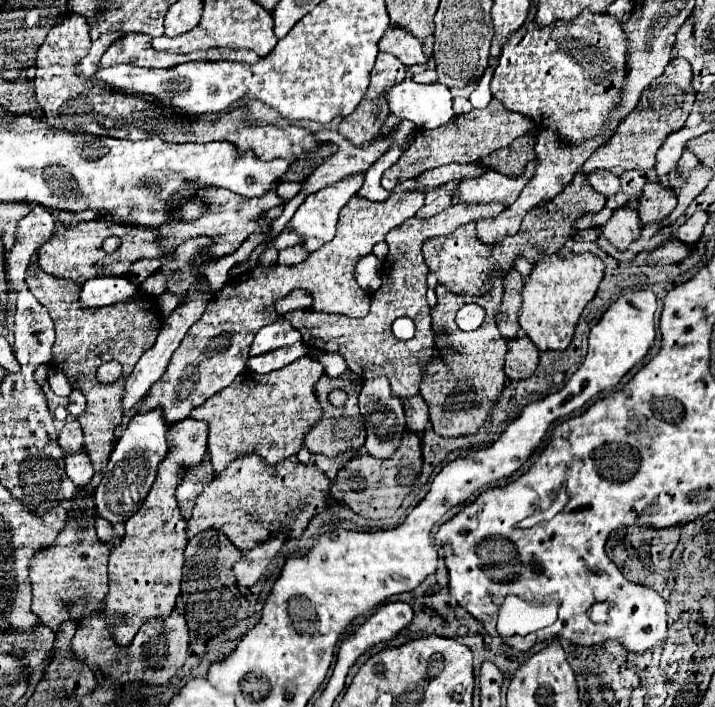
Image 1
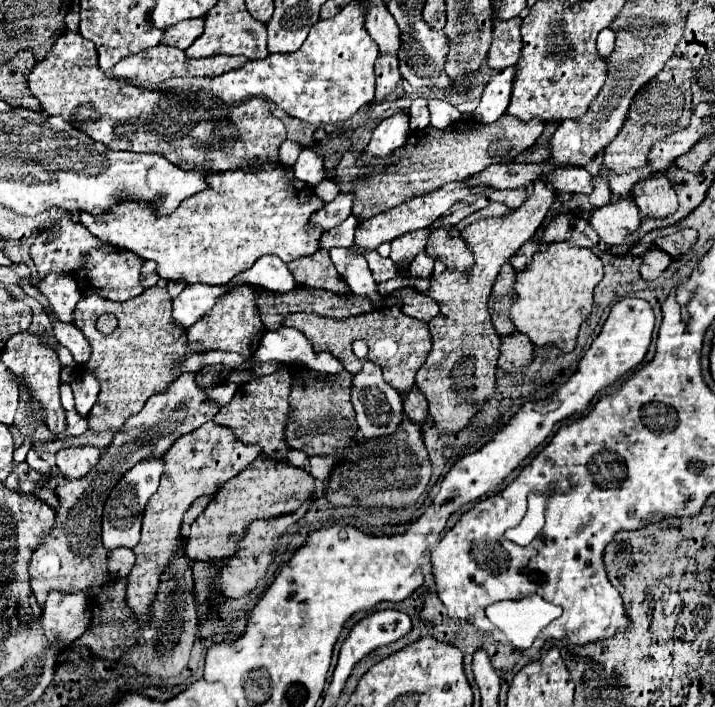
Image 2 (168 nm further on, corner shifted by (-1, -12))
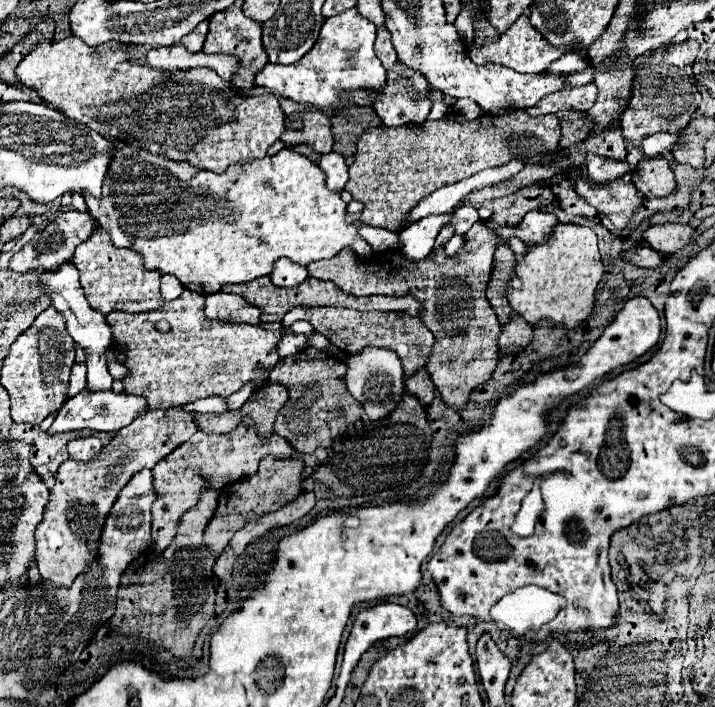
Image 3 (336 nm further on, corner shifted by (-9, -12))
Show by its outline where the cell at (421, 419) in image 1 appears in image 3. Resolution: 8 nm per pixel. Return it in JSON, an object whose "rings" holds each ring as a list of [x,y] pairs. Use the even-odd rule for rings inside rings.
{"rings":[[[421,368],[419,372],[405,376],[405,386],[411,394],[415,394],[423,404],[431,404],[431,400],[435,398],[435,386],[431,382],[431,376],[425,368]]]}

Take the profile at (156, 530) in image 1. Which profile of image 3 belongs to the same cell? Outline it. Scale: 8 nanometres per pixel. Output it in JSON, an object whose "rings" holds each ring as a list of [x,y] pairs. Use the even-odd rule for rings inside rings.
{"rings":[[[247,416],[243,418],[231,432],[227,434],[205,434],[195,432],[181,448],[175,448],[165,460],[161,460],[151,472],[153,472],[153,486],[157,500],[153,502],[151,514],[153,514],[153,548],[157,552],[163,552],[179,524],[179,516],[185,514],[193,504],[197,504],[199,494],[205,490],[221,490],[225,482],[247,478],[257,472],[257,466],[263,456],[279,456],[279,458],[291,458],[295,452],[291,450],[291,444],[285,442],[281,436],[271,434],[269,438],[259,438],[255,432],[253,420]]]}

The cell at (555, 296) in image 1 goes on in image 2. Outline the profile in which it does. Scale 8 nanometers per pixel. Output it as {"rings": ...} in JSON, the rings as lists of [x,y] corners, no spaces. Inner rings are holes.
{"rings":[[[549,244],[533,254],[531,264],[517,274],[517,300],[511,306],[515,328],[529,336],[535,346],[553,344],[563,352],[575,348],[577,332],[583,320],[591,314],[593,290],[603,278],[603,264],[591,250],[575,244]]]}

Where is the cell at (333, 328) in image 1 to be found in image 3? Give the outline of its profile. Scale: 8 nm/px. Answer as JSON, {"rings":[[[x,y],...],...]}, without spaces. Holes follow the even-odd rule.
{"rings":[[[293,308],[285,314],[283,326],[291,326],[297,320],[307,320],[311,326],[323,334],[333,346],[337,346],[341,352],[361,352],[365,344],[373,346],[383,346],[383,348],[393,348],[401,364],[405,368],[405,374],[413,374],[421,368],[425,368],[431,350],[433,350],[433,334],[425,328],[425,324],[419,318],[399,318],[397,312],[359,312],[359,310],[349,310],[349,308]]]}

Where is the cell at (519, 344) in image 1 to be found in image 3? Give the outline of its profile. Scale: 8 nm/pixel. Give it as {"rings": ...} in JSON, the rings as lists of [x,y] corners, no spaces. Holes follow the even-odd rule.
{"rings":[[[513,314],[507,324],[501,326],[501,334],[497,338],[497,346],[503,354],[509,352],[519,352],[523,350],[533,336],[533,328],[529,322],[525,322],[521,316]]]}

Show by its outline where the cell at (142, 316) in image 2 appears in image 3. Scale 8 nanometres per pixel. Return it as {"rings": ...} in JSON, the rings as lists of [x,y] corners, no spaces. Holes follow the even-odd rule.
{"rings":[[[185,290],[179,298],[165,302],[165,308],[161,308],[161,312],[143,312],[143,314],[111,312],[107,320],[109,326],[113,328],[113,340],[129,340],[125,342],[125,346],[129,348],[129,360],[125,360],[129,376],[123,380],[125,392],[145,396],[149,400],[151,410],[175,408],[207,396],[231,396],[245,384],[253,384],[253,388],[257,390],[263,384],[267,384],[269,370],[275,368],[275,364],[279,362],[277,344],[281,342],[283,332],[267,332],[261,326],[253,324],[209,320],[205,316],[205,296],[189,290]],[[161,320],[165,320],[171,326],[169,332],[157,330],[157,322]]]}

